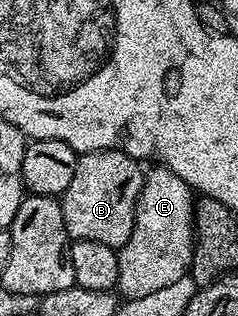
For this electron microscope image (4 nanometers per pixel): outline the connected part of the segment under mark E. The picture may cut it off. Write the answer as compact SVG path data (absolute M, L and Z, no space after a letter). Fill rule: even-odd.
M154 165L143 174L140 197L136 201L136 213L132 225L132 237L118 253L119 292L126 294L127 300L148 297L160 289L180 281L188 273L194 252L194 204L195 192L161 165Z

